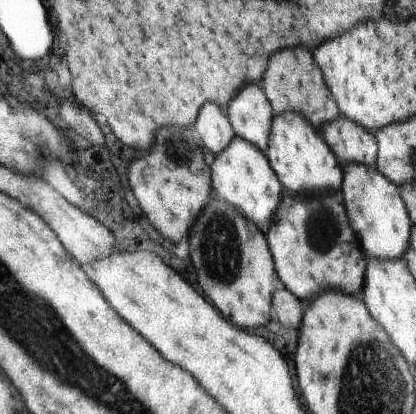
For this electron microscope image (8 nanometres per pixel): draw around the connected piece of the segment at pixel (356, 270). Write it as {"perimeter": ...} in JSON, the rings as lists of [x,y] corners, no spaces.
{"perimeter":[[[287,192],[278,206],[277,219],[266,238],[278,279],[286,290],[300,300],[312,302],[320,292],[344,292],[360,296],[363,292],[366,258],[361,244],[356,242],[346,216],[345,202],[340,192],[314,192],[310,196],[296,196]]]}

